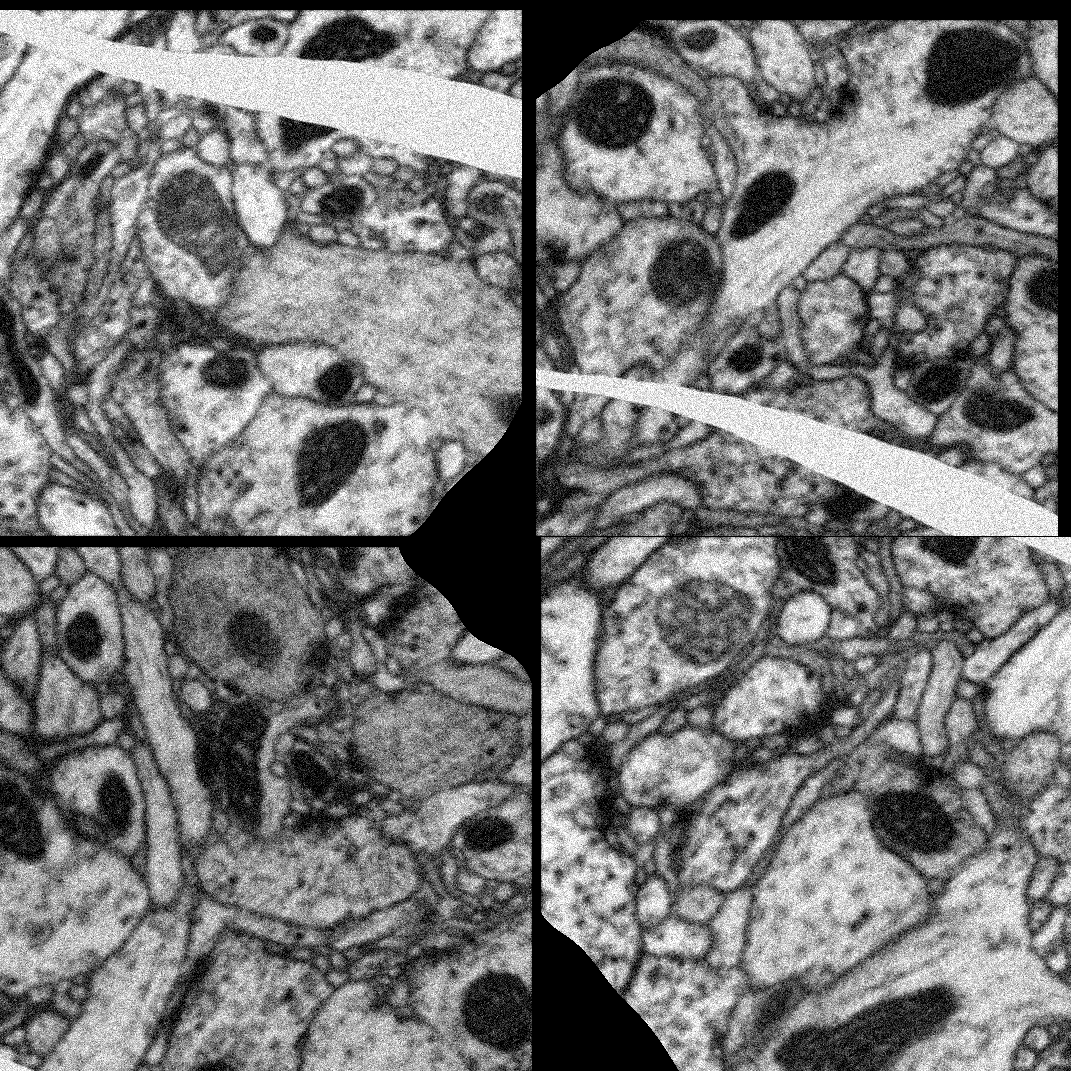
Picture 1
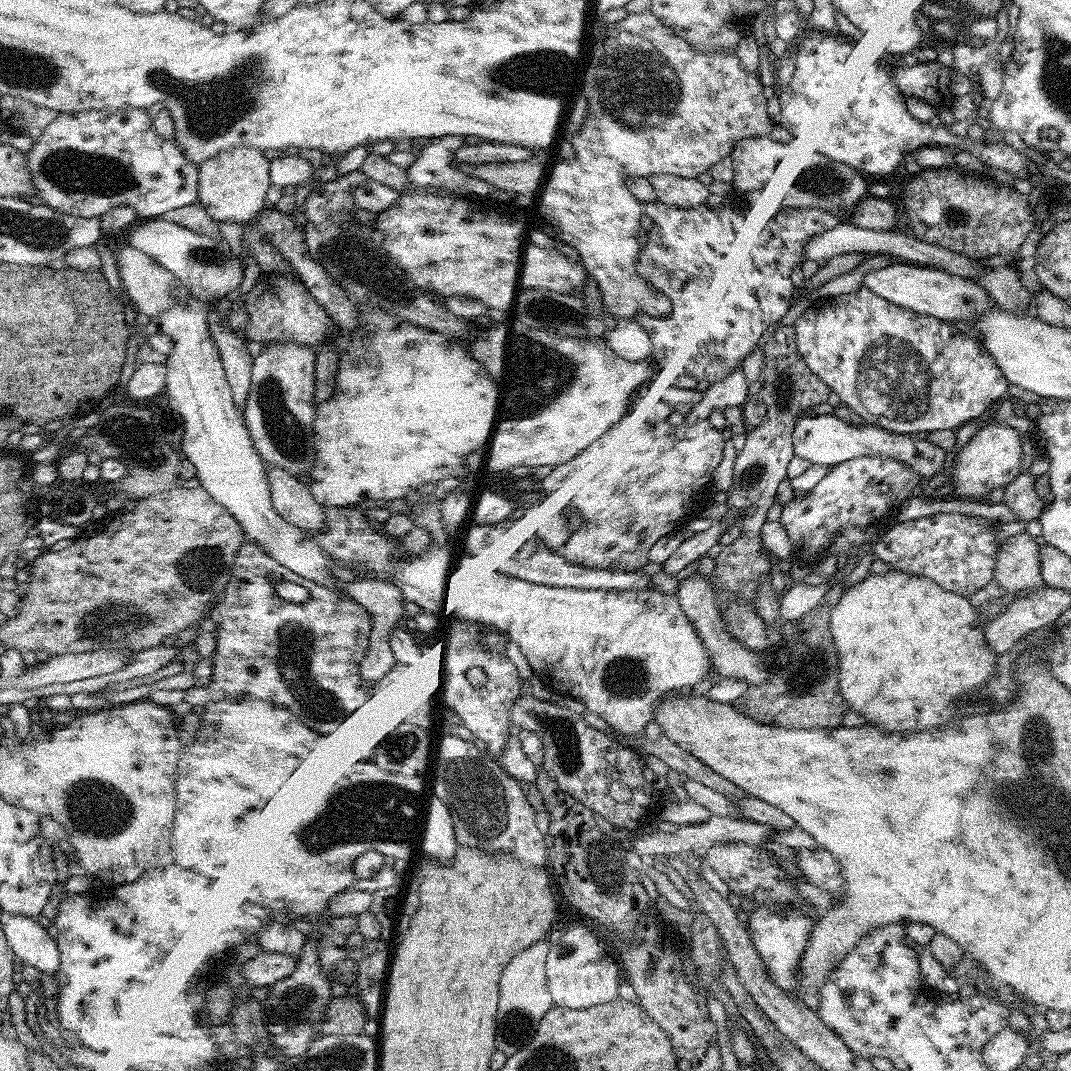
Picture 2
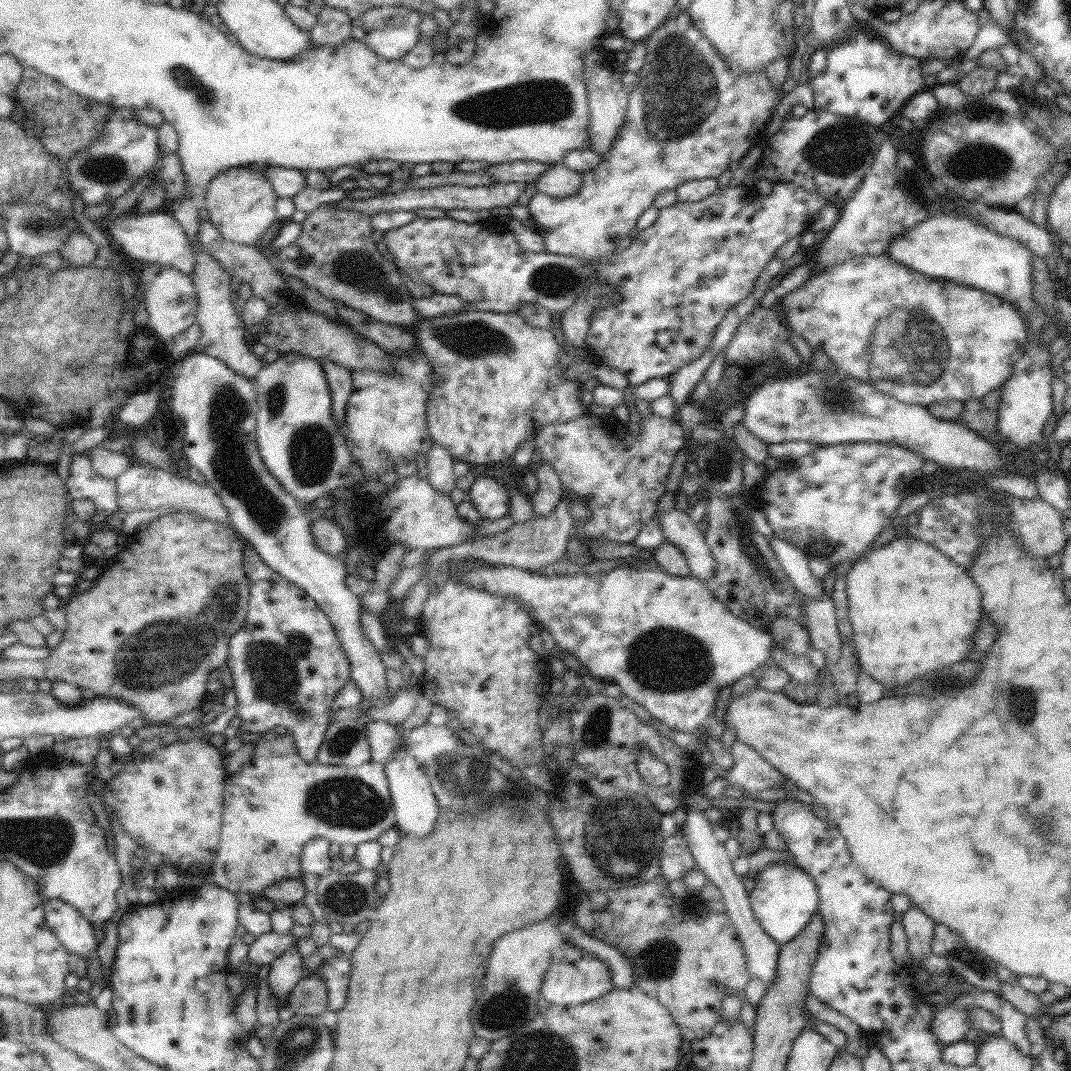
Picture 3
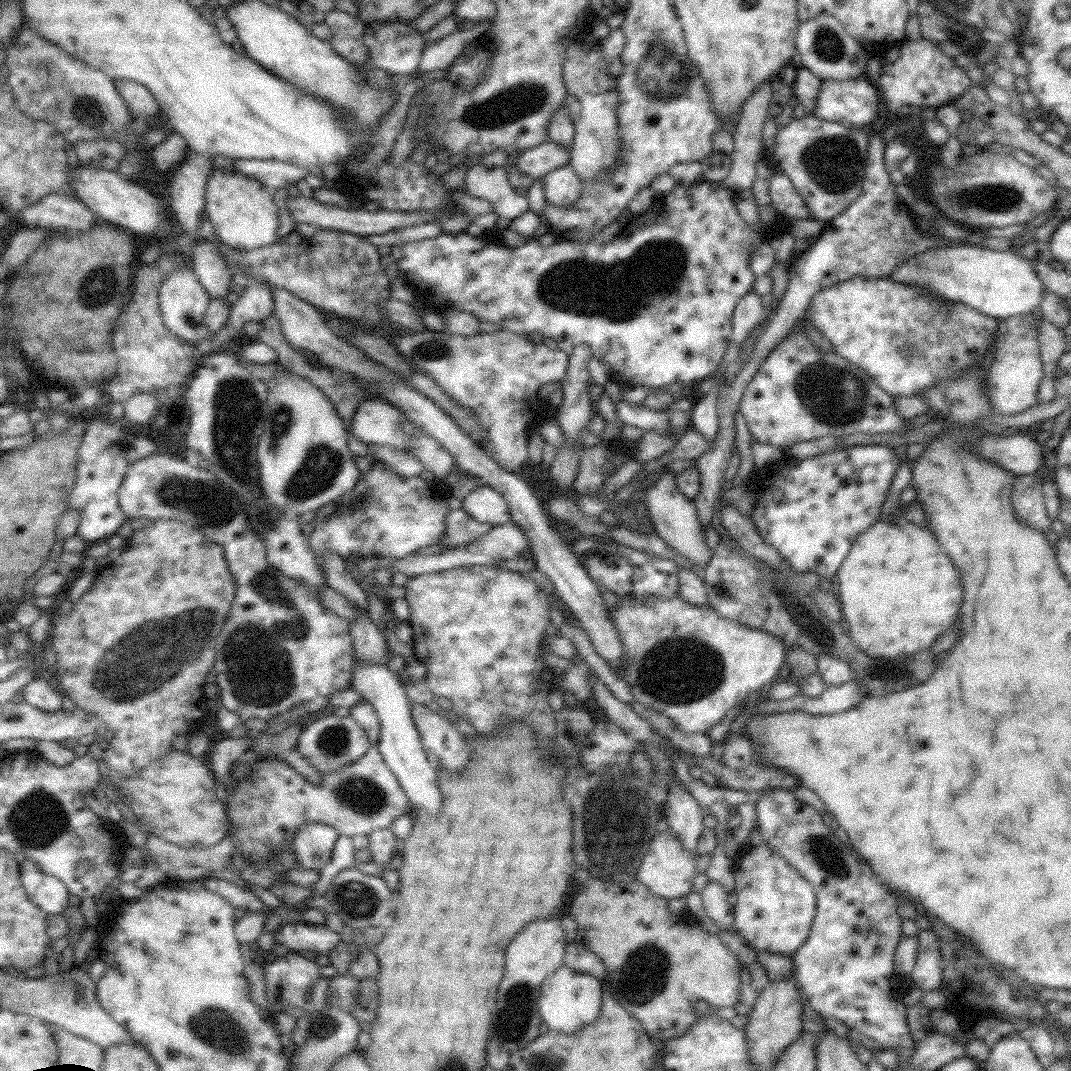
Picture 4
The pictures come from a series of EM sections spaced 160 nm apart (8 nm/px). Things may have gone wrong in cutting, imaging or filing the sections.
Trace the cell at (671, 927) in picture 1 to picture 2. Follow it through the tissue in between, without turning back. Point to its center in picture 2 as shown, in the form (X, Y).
(1023, 615)

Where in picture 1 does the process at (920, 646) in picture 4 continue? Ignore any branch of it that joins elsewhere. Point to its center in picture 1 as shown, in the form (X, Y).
(828, 903)

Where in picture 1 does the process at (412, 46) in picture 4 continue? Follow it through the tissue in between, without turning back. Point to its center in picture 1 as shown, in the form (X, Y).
(834, 67)

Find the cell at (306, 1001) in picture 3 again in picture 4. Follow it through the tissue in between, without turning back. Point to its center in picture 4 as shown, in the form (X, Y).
(345, 989)

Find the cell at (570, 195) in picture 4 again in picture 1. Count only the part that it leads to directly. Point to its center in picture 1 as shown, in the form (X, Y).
(829, 264)

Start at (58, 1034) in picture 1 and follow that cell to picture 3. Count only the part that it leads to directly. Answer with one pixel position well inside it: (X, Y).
(442, 474)

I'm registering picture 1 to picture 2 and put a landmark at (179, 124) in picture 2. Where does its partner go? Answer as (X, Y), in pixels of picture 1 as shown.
(1035, 38)

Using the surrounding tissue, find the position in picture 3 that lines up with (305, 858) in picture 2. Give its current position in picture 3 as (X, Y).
(277, 852)

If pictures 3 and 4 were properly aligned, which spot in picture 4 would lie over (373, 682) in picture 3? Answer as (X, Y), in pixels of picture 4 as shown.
(371, 673)

